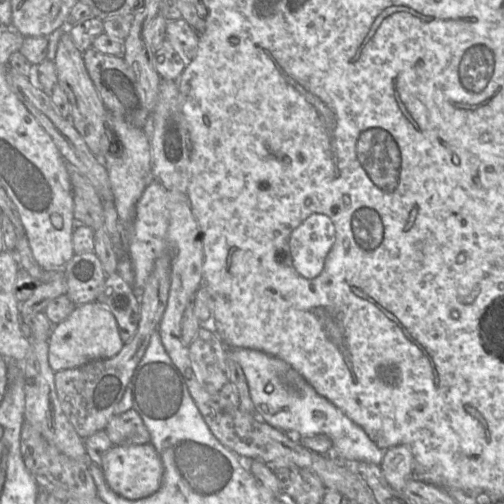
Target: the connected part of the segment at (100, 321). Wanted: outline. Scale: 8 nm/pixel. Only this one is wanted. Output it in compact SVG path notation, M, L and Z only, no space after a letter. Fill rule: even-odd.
M97 300L75 306L62 322L53 325L48 337L48 361L54 372L115 356L123 347L118 326L111 312Z

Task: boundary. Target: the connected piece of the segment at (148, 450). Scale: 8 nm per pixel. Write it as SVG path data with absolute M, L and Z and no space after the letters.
M150 442L127 447L112 446L102 462L101 469L109 487L128 500L139 500L156 493L161 487L164 473L161 458Z

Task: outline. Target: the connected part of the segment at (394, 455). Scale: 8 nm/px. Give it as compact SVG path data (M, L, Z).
M396 445L382 451L380 467L390 486L401 492L415 475L414 457L409 446Z

